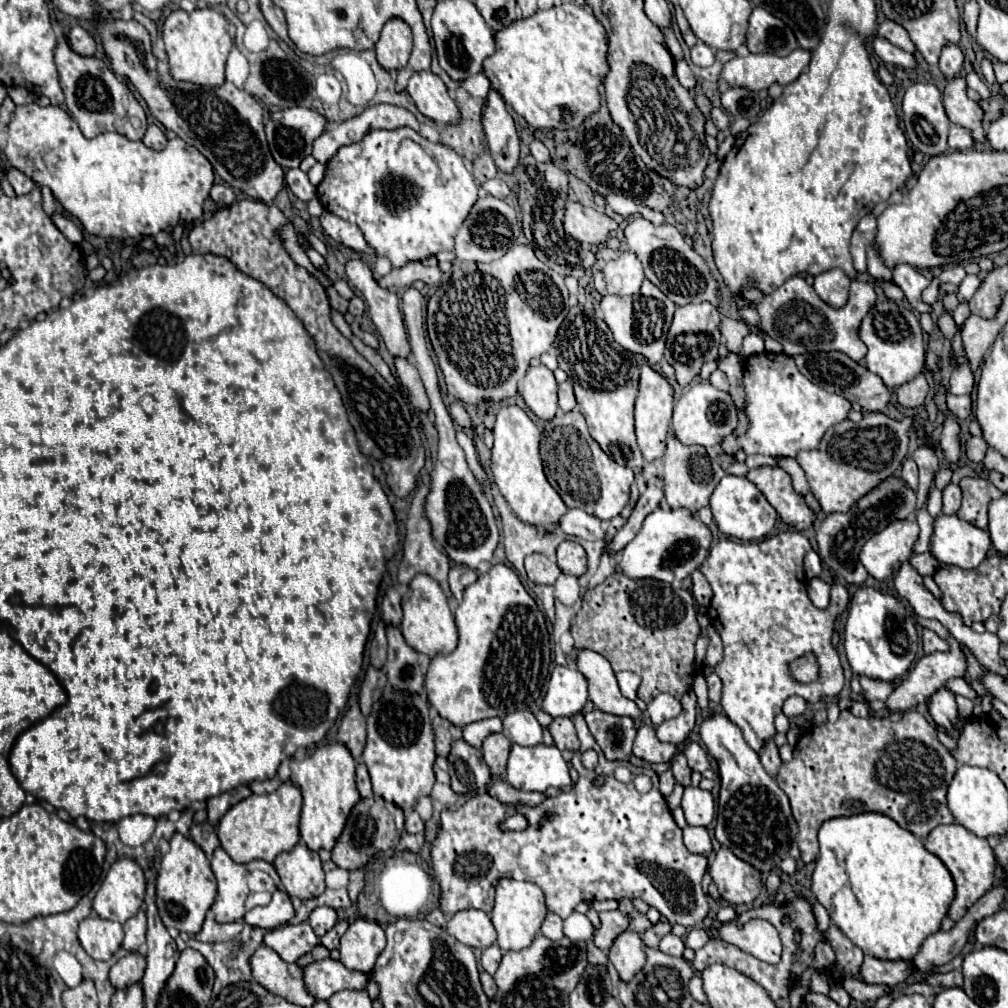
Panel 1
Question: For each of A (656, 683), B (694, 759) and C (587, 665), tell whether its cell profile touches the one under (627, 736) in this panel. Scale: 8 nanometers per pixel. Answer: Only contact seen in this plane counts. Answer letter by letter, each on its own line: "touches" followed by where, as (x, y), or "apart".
A: apart
B: apart
C: touches (613, 713)

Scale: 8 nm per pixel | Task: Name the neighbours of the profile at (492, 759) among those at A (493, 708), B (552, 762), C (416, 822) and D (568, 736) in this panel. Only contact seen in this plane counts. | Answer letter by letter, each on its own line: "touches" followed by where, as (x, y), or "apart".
A: apart
B: touches (507, 760)
C: apart
D: apart

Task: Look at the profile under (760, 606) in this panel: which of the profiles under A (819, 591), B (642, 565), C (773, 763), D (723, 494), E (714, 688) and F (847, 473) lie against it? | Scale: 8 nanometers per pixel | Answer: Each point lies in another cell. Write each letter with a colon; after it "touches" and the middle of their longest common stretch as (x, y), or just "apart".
A: touches (811, 600)
B: touches (707, 556)
C: touches (765, 744)
D: touches (749, 540)
E: touches (721, 683)
F: apart

